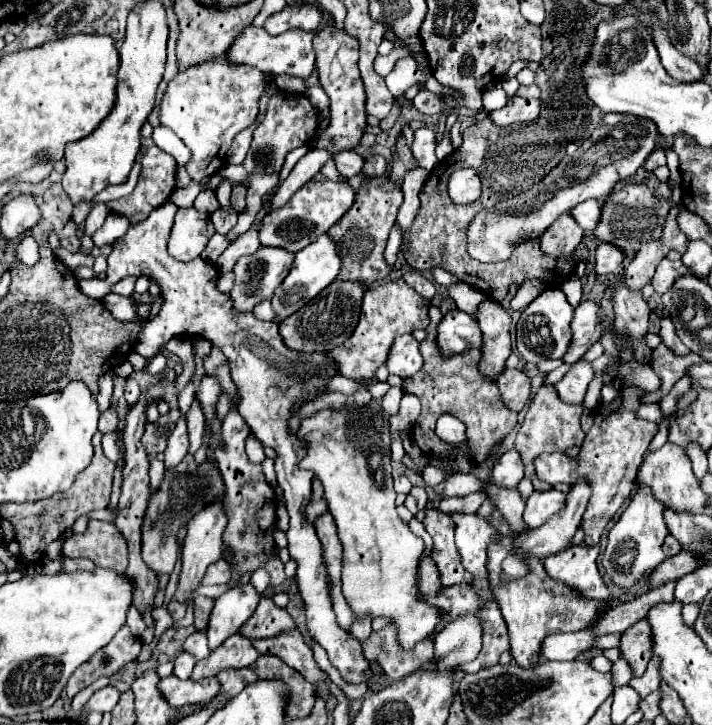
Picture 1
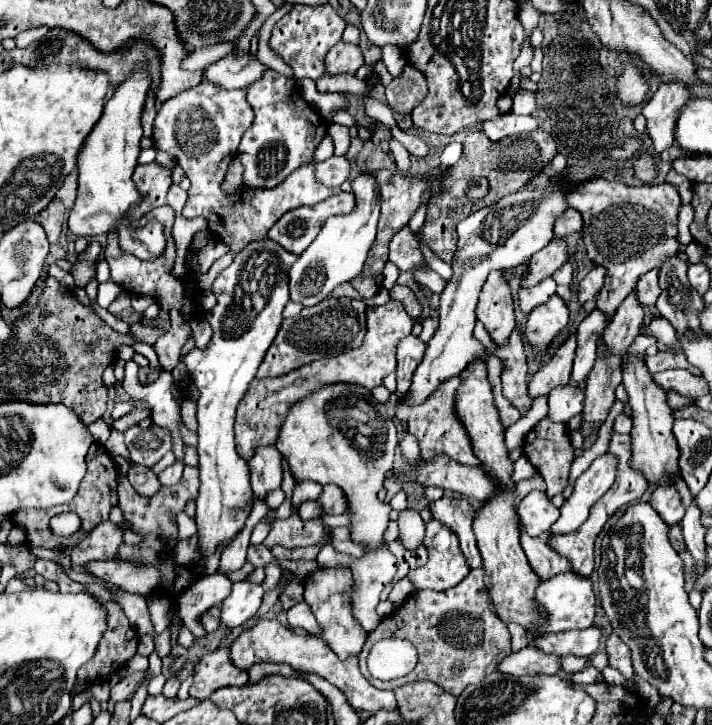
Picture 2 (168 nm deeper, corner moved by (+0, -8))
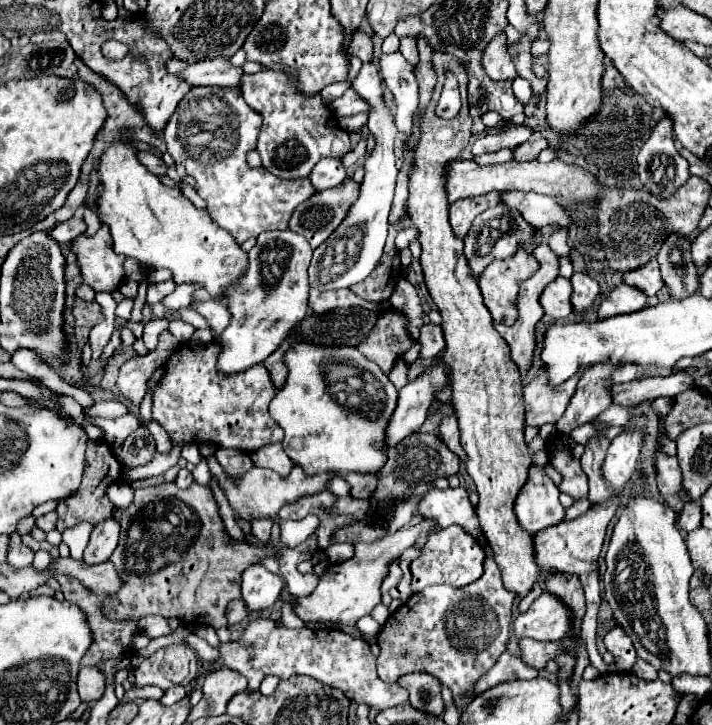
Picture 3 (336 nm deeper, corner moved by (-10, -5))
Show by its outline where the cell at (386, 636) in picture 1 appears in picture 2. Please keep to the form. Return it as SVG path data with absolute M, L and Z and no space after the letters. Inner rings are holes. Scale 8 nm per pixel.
M470 570L470 574L450 590L414 590L398 610L380 622L376 630L368 634L364 650L360 652L360 670L372 686L380 690L396 690L408 682L430 680L442 686L446 692L460 696L468 684L480 682L484 676L496 670L496 662L510 654L510 632L506 624L490 610L486 586L482 582L484 570ZM382 638L404 638L418 650L416 668L398 680L376 680L366 668L370 648Z

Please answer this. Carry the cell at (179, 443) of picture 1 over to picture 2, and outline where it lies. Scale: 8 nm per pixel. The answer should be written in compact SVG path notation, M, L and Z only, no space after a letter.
M176 460L172 466L168 466L168 468L164 468L162 472L160 472L160 482L164 484L164 486L172 486L172 484L178 484L180 482L180 478L182 478L182 468L184 468L184 464L182 464L182 460Z

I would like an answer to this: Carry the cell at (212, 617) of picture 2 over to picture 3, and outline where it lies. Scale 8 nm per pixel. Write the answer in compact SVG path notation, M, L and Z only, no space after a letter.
M234 599L234 601L228 605L226 617L228 617L228 623L230 623L230 625L240 623L246 615L248 615L248 611L246 611L246 603L242 603L242 599Z

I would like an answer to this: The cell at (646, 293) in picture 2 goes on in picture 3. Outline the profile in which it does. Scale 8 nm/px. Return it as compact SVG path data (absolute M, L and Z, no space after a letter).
M652 259L650 263L644 263L642 267L636 267L634 271L624 273L624 281L628 285L634 285L634 287L642 289L648 297L656 295L662 289L662 285L664 285L656 259Z

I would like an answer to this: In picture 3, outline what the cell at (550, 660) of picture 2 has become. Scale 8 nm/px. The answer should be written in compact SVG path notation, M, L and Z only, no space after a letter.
M504 651L498 657L498 663L486 675L482 675L482 679L478 679L478 683L474 683L472 695L476 697L476 695L480 695L480 693L488 691L490 687L496 687L498 683L504 683L504 681L534 679L534 677L538 677L538 671L536 669L524 665L518 655L512 655L512 653Z

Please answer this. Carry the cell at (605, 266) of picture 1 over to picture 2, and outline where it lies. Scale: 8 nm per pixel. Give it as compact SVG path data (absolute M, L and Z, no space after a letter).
M598 264L592 266L592 270L586 274L586 278L578 286L578 298L580 298L580 302L592 300L600 292L600 288L604 284L604 274L606 274L604 266L598 266Z

